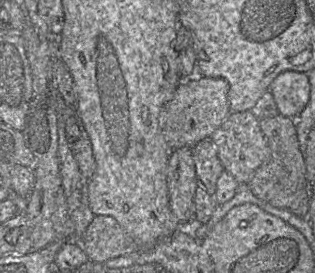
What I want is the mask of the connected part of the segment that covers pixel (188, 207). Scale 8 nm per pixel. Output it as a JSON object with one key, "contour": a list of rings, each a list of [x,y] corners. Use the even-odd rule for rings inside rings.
{"contour":[[[182,147],[171,151],[167,167],[167,187],[171,211],[181,224],[195,218],[194,196],[197,176],[192,148]]]}

